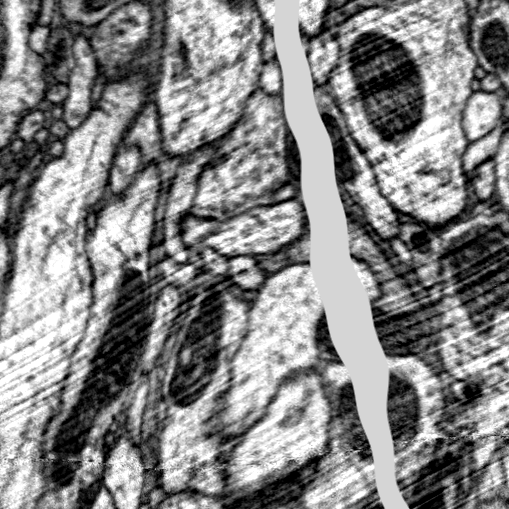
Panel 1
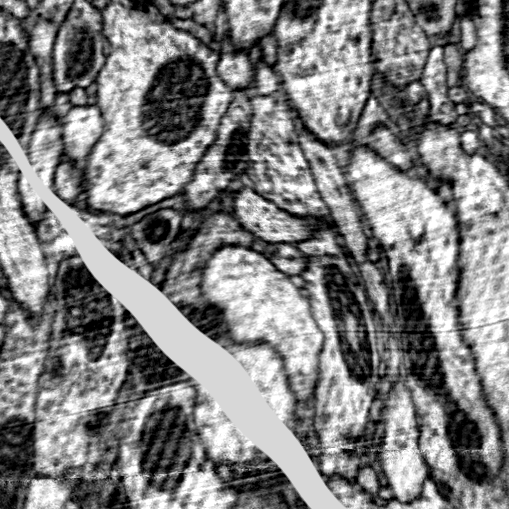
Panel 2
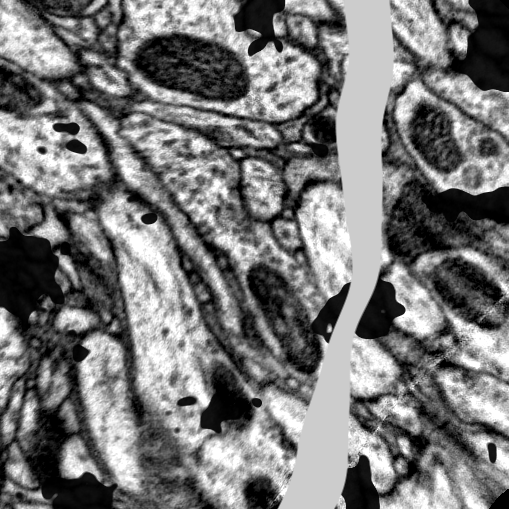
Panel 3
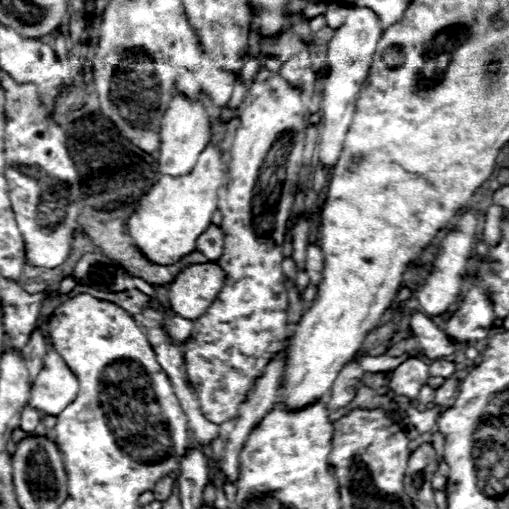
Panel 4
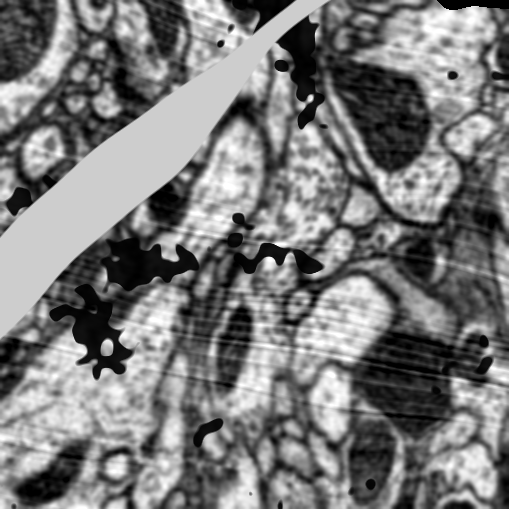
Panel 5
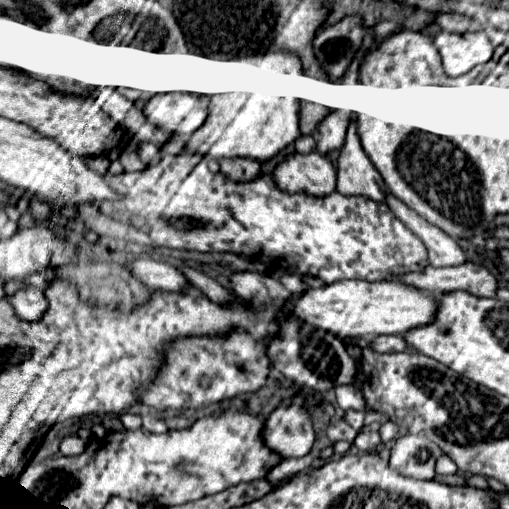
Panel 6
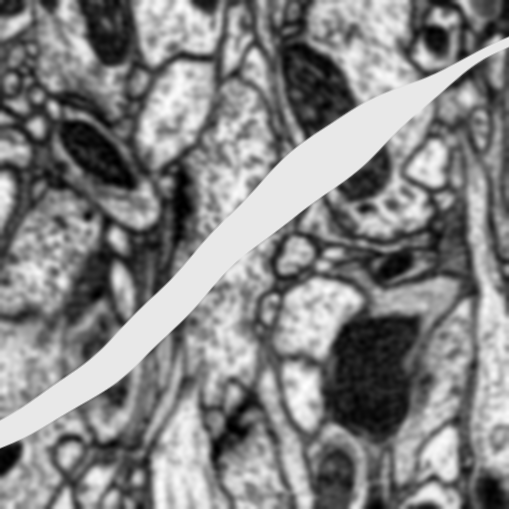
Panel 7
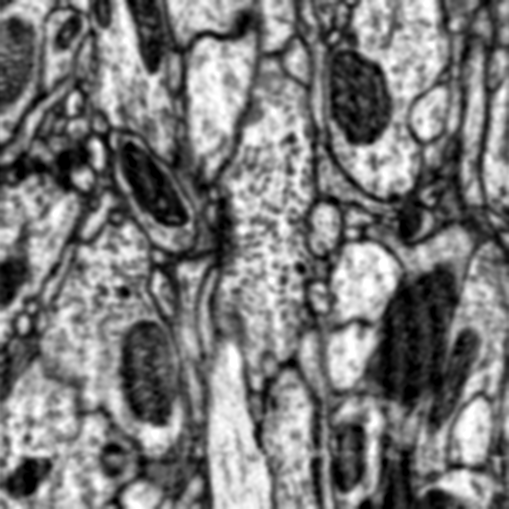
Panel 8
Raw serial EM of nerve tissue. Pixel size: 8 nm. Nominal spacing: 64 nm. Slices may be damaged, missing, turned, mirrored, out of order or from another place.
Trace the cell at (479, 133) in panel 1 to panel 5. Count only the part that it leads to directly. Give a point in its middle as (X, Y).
(469, 133)

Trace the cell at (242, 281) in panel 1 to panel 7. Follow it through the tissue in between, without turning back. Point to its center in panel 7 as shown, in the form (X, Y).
(269, 305)

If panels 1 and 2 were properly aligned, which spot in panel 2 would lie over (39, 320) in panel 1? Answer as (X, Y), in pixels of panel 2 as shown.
(503, 322)

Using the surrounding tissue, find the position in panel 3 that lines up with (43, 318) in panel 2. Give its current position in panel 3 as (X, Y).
(464, 91)

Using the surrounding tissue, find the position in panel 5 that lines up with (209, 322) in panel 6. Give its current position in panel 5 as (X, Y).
(152, 303)

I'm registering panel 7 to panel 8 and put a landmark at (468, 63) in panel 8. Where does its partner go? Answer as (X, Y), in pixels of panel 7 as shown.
(454, 118)

